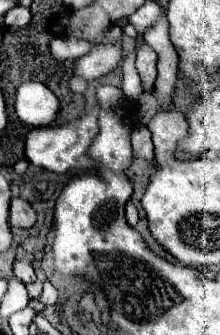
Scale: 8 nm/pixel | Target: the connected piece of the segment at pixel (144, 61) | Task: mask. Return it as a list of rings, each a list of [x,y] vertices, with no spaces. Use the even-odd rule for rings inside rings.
[[[139,39],[139,49],[137,49],[137,71],[141,75],[141,81],[149,87],[153,87],[155,83],[155,75],[157,75],[157,53],[149,47],[149,43],[145,43],[143,39]]]

